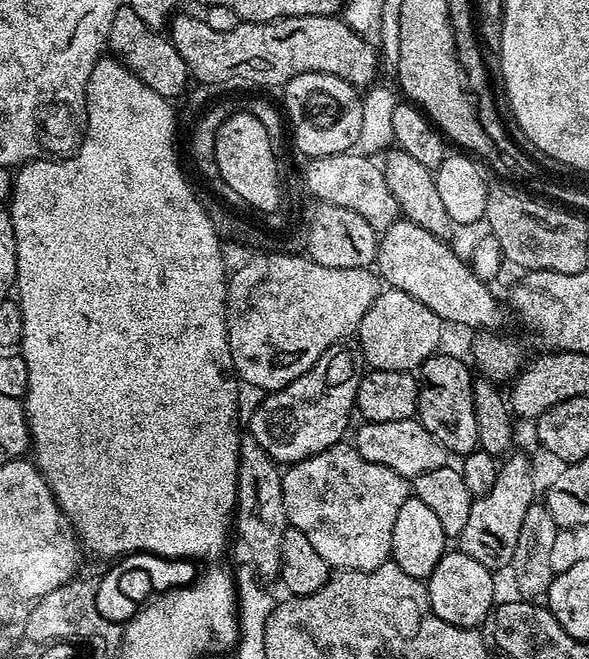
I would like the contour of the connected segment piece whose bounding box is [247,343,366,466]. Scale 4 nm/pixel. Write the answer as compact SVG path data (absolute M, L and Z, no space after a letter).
M343 343L330 346L330 350L326 350L326 354L322 354L322 358L318 358L318 362L314 362L314 366L306 370L306 374L294 378L294 382L279 388L277 392L267 393L263 397L265 400L253 410L252 417L248 420L247 431L258 442L258 446L262 446L262 450L266 450L266 454L270 454L270 458L276 460L277 464L294 465L299 460L310 458L345 439L344 431L348 428L348 419L354 416L358 386L366 368L355 347L344 347L348 346Z

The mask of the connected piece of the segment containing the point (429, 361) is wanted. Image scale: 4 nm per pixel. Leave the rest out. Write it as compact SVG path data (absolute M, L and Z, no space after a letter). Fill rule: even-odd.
M433 354L422 362L418 369L420 393L418 394L418 406L416 416L430 434L449 453L458 454L457 457L469 456L471 452L479 449L478 442L478 418L474 414L474 394L472 393L472 381L474 372L467 368L456 356L440 356Z

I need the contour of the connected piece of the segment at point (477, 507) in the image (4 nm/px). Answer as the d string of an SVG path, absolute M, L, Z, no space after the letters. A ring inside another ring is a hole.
M509 455L500 464L498 478L494 478L494 486L490 486L488 493L473 499L470 518L458 537L459 551L470 554L474 562L482 562L482 566L493 570L507 569L511 565L514 546L518 546L518 530L522 530L522 518L526 518L526 510L530 510L537 499L532 464L526 457L516 455Z

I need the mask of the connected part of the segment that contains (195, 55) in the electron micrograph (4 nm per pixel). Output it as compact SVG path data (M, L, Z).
M177 13L168 26L168 36L175 49L187 62L191 75L206 84L257 84L260 88L276 88L289 84L298 74L317 72L342 78L357 90L367 89L377 83L380 60L372 44L356 32L339 15L334 16L287 16L265 24L242 22L234 30L214 30L201 17Z

